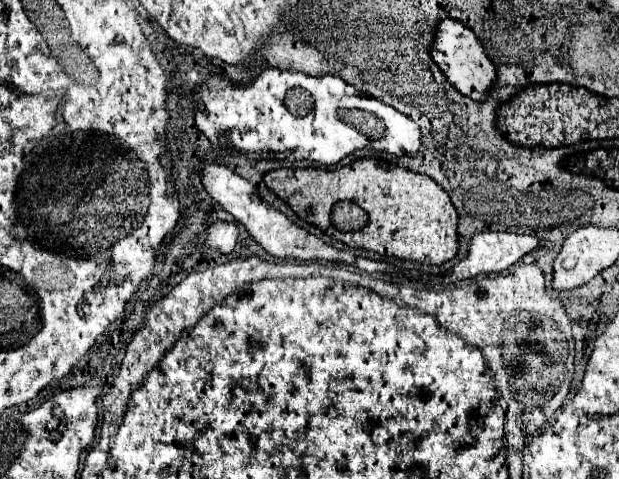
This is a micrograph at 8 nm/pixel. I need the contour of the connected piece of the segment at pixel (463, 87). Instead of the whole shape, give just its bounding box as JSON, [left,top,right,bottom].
[433,19,495,101]

